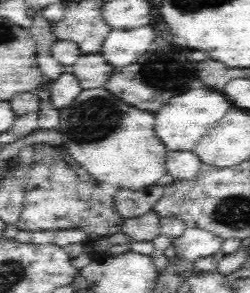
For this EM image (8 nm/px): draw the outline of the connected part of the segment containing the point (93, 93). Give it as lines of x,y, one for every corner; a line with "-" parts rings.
105,87
82,89
74,101
61,108
59,131
65,143
62,146
81,165
85,177
118,189
137,191
157,184
166,174
167,149
155,137
153,113
123,103

